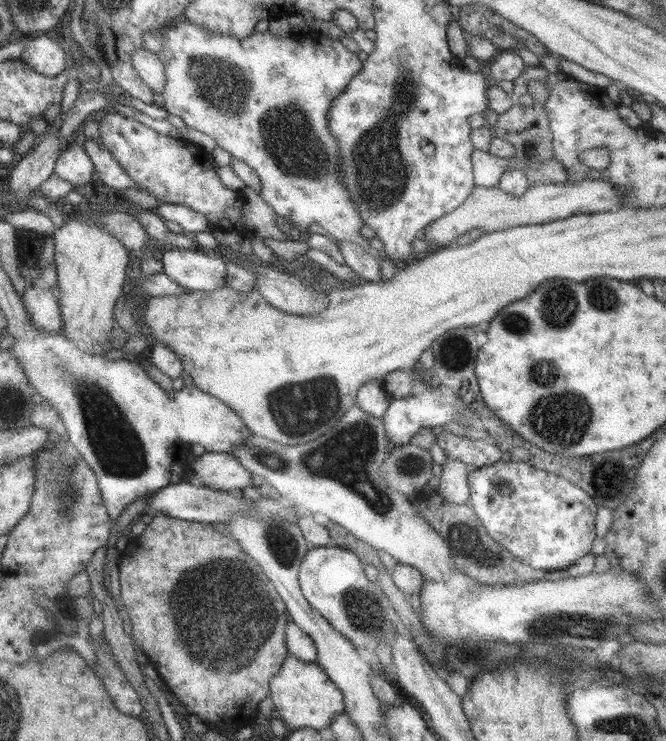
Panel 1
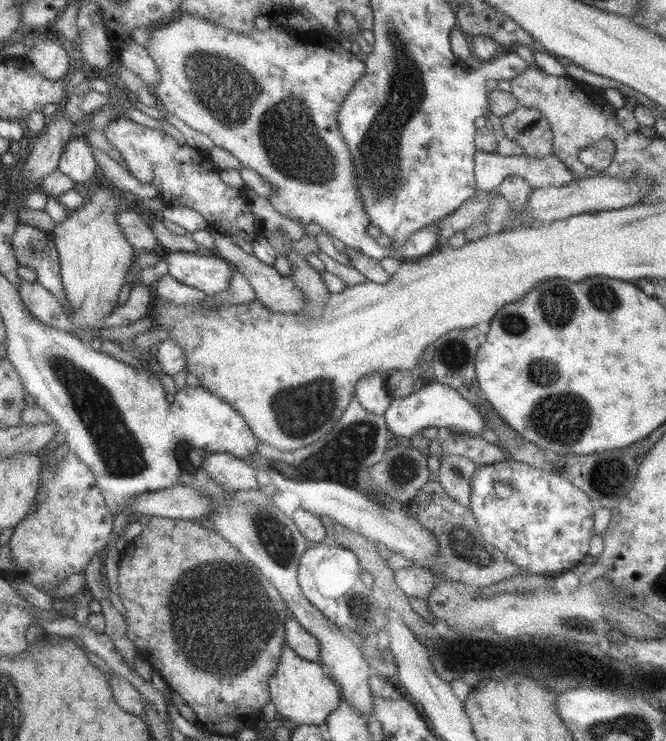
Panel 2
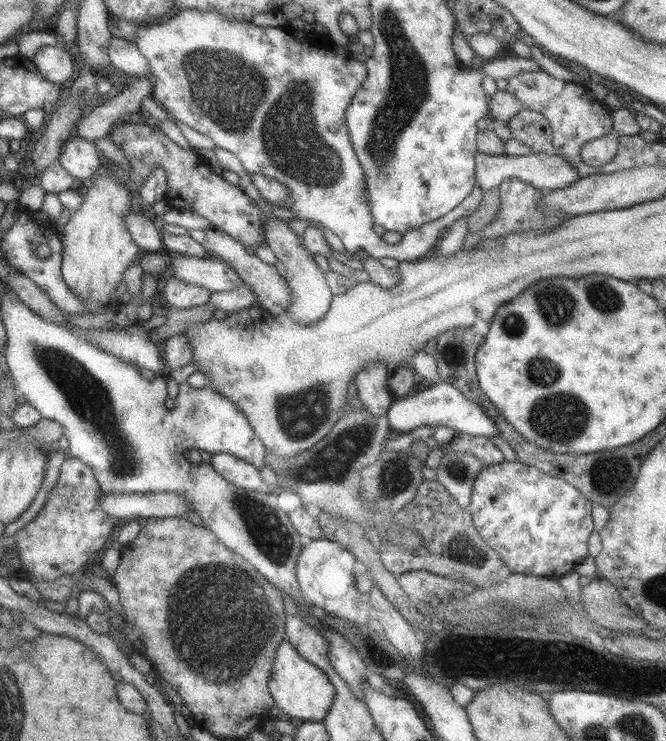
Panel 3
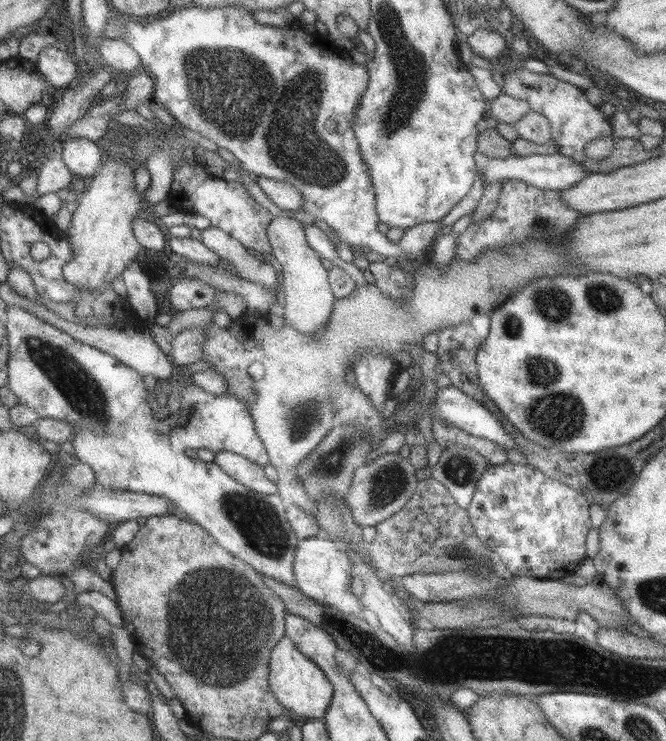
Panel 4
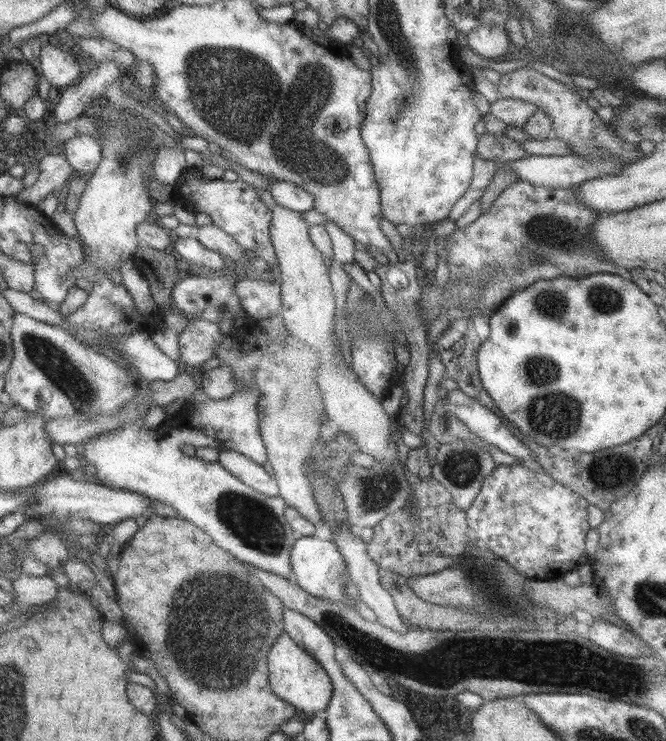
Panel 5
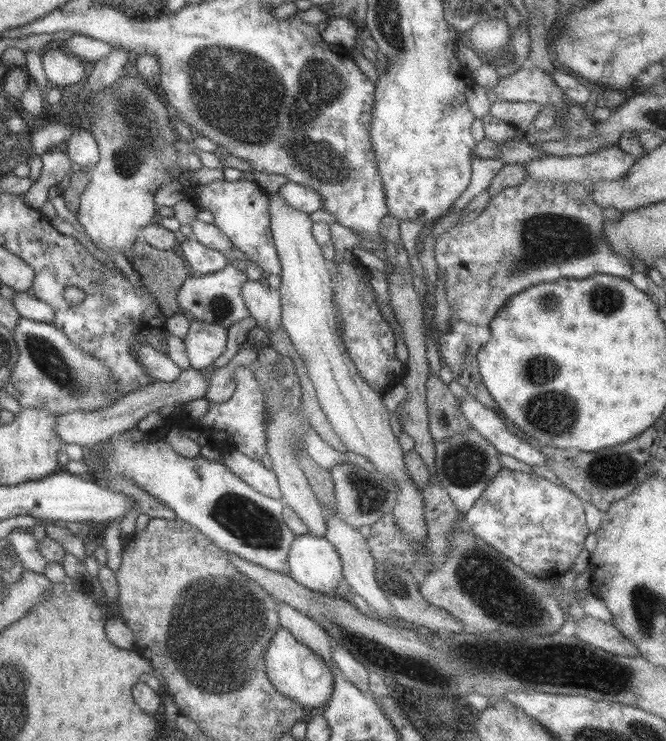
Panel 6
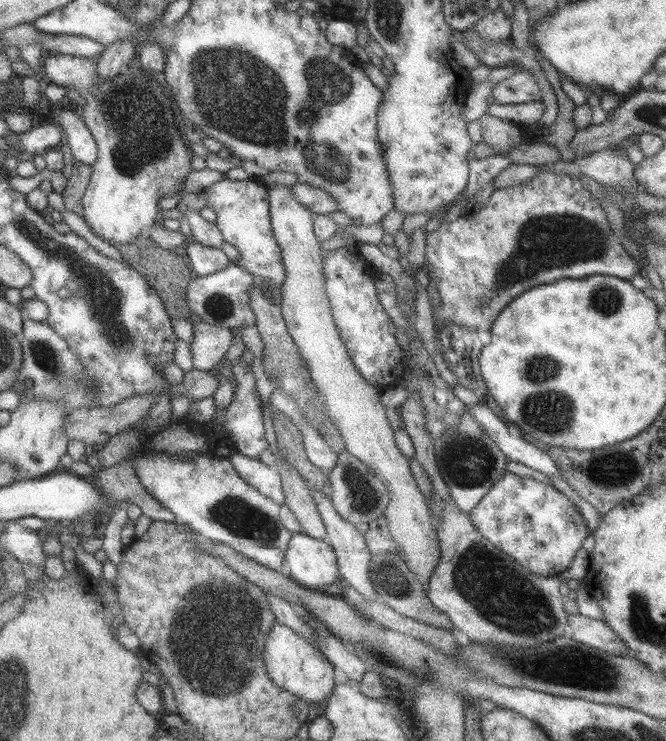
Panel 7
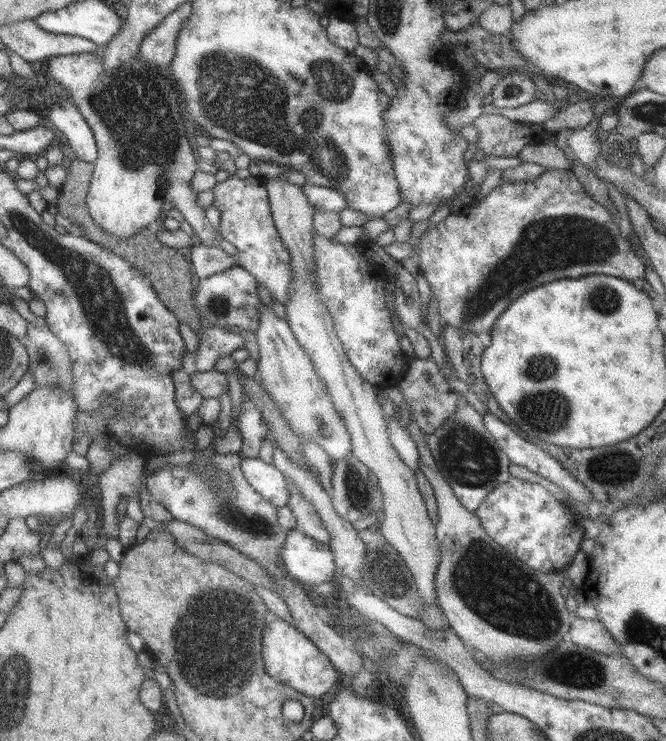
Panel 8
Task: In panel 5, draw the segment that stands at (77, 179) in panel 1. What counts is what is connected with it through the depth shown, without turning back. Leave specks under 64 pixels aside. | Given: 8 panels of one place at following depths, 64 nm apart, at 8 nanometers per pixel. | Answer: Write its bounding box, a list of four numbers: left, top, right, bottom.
[63,135,101,174]

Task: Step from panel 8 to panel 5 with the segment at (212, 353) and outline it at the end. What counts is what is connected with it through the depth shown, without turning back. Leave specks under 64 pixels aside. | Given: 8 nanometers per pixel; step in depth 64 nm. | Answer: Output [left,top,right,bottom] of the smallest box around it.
[178,318,223,370]

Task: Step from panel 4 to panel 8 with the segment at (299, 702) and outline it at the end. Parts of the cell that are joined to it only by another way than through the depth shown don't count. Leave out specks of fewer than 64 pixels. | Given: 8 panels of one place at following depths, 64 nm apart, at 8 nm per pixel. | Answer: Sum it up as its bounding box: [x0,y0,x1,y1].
[261,617,340,700]

